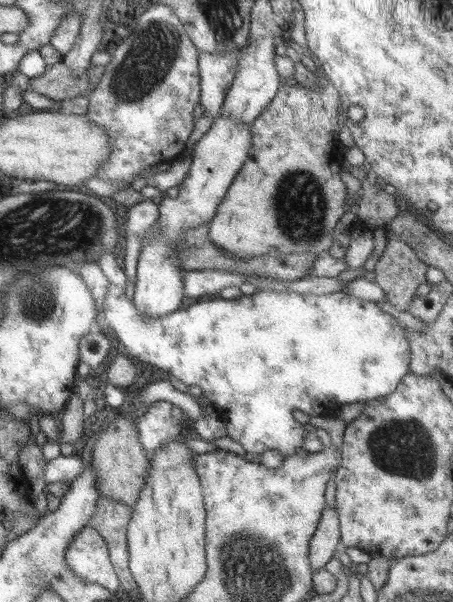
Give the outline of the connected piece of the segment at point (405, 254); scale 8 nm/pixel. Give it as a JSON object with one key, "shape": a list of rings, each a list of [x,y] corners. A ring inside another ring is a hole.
{"shape":[[[385,231],[385,235],[387,235],[387,241],[383,247],[381,259],[377,261],[377,265],[373,269],[373,283],[381,291],[385,291],[385,299],[389,299],[387,301],[389,305],[393,305],[397,311],[407,311],[411,305],[411,299],[415,297],[417,287],[427,283],[427,279],[425,279],[427,265],[417,257],[417,253],[399,235],[395,235],[393,231]]]}

